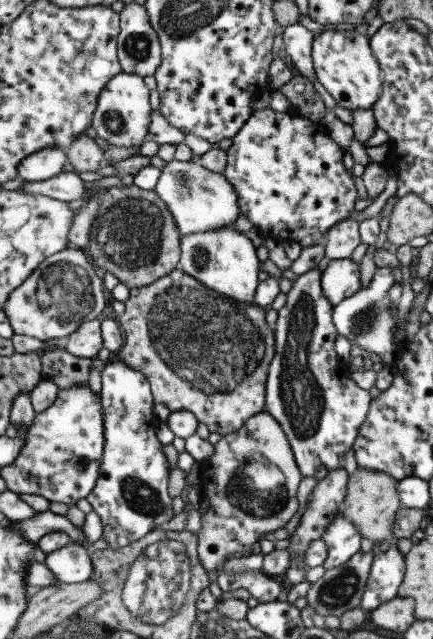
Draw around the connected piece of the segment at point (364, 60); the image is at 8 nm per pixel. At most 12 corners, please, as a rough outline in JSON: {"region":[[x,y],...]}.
{"region":[[320,31],[316,80],[347,110],[371,108],[382,74],[362,31]]}

